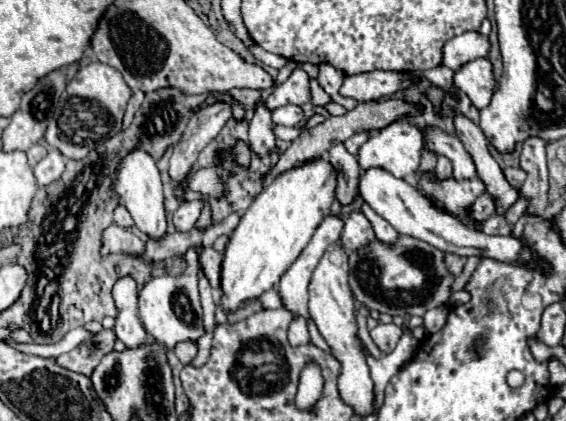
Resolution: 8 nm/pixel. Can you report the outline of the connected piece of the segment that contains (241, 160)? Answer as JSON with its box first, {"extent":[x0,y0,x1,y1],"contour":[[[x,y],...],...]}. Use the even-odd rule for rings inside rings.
{"extent":[232,142,250,166],"contour":[[[238,142],[238,144],[232,148],[232,152],[234,152],[234,160],[236,160],[240,166],[248,164],[248,160],[250,160],[250,150],[248,150],[246,144],[240,144],[240,142]]]}

